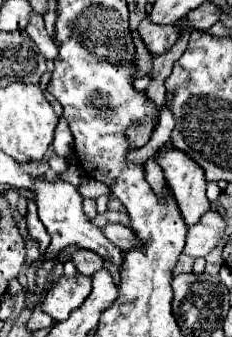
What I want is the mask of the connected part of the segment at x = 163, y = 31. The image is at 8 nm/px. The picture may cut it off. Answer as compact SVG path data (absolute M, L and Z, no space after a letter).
M147 17L139 25L139 33L153 55L161 55L163 51L167 51L179 37L179 31L175 25L157 25Z

